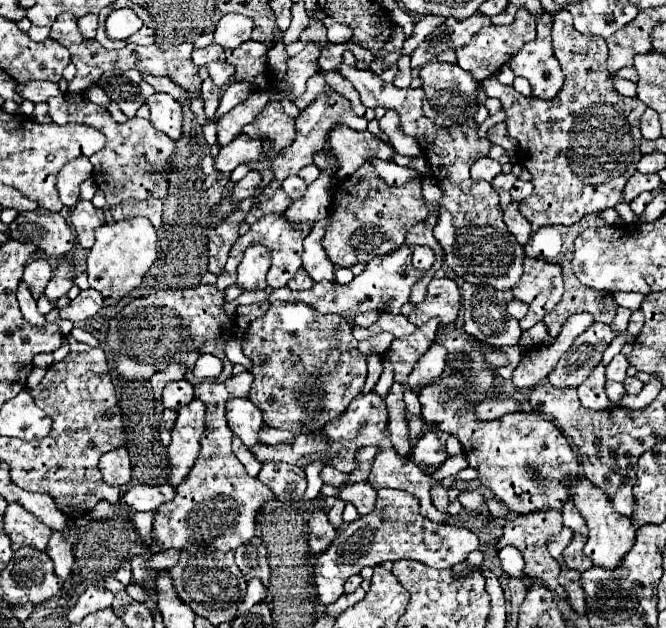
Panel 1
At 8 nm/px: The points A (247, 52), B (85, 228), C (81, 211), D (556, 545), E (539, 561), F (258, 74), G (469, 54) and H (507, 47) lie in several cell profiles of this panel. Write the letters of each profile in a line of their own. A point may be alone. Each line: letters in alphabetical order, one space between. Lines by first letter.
A F
B C
D
E
G H

